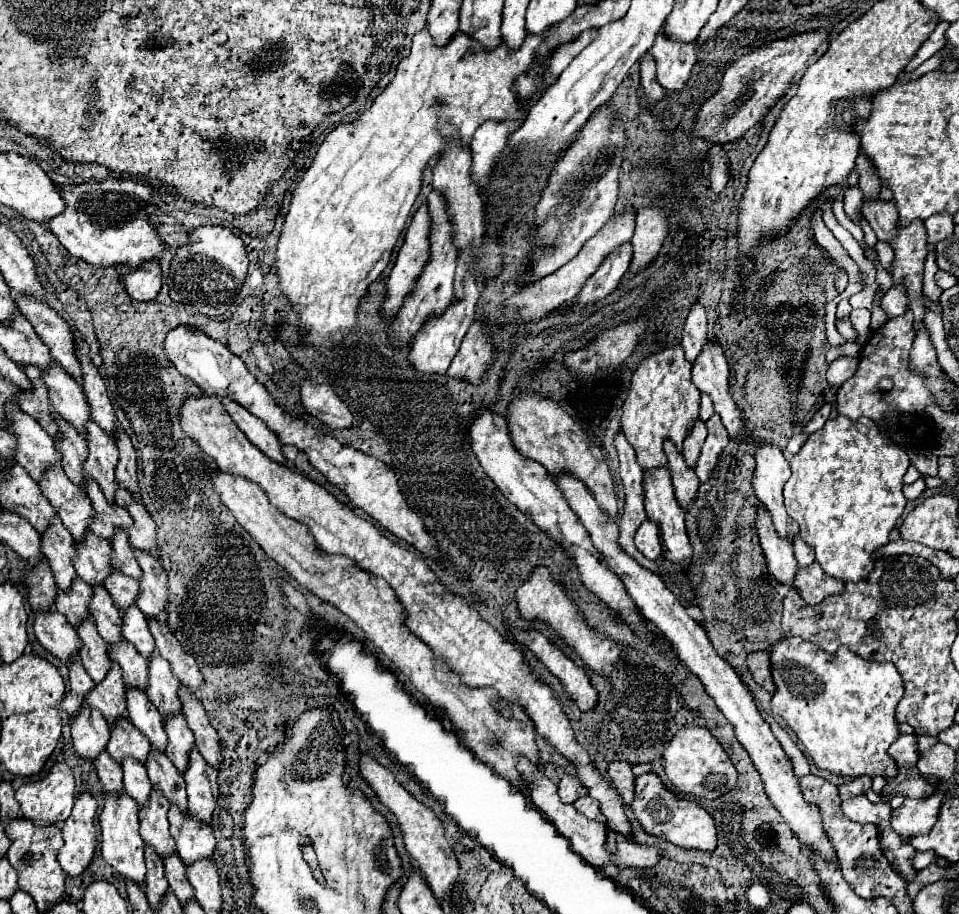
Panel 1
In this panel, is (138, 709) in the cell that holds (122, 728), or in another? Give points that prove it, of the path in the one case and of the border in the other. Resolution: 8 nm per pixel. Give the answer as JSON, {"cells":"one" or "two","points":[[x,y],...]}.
{"cells":"two","points":[[127,717],[135,724],[135,727],[137,727],[137,729],[139,729],[141,733],[144,733],[149,738],[152,748]]}

